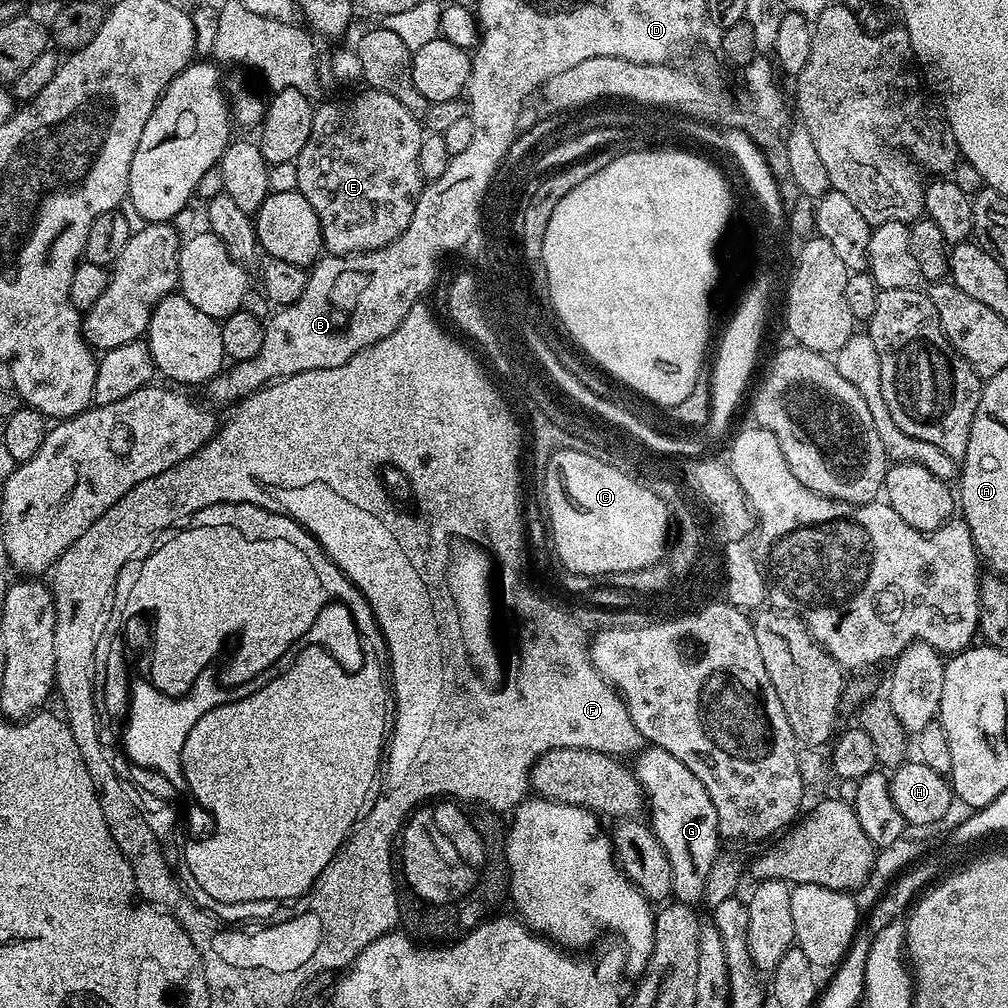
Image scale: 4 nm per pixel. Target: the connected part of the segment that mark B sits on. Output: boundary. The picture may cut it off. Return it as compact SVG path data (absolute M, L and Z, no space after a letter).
M462 150L462 154L458 154L452 158L452 161L446 166L446 170L442 173L442 178L437 180L427 181L420 189L420 196L416 199L416 205L414 206L414 214L410 218L410 226L406 226L406 230L402 230L402 234L398 238L394 238L394 242L390 242L384 248L379 248L373 252L366 252L363 254L353 254L350 256L333 256L331 254L321 255L320 259L315 264L311 265L308 272L308 281L306 282L306 290L302 290L302 298L295 300L293 304L287 306L280 306L275 309L276 313L273 314L269 320L263 321L264 325L264 341L262 342L262 350L258 350L258 354L254 354L252 360L242 360L233 363L227 370L221 371L220 375L214 377L213 380L208 381L206 385L206 391L208 396L213 400L211 403L216 404L229 404L229 406L235 405L241 398L249 396L250 393L256 392L259 388L266 388L269 384L285 377L293 376L299 372L305 372L306 370L318 370L319 368L337 368L346 363L355 352L359 352L362 348L367 348L370 344L378 343L382 338L386 338L399 324L404 321L406 314L414 305L421 303L425 299L424 295L428 292L428 287L431 286L435 280L438 280L438 275L433 269L434 254L440 252L440 244L444 248L444 234L448 234L446 230L446 216L450 214L454 220L456 218L476 218L477 201L480 200L481 192L483 192L486 182L478 182L478 156L474 156L474 152L465 152Z

